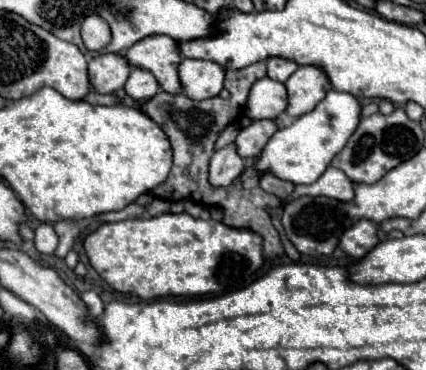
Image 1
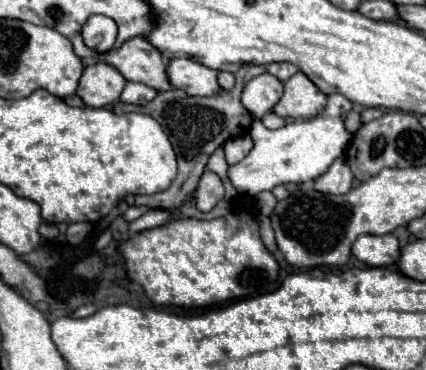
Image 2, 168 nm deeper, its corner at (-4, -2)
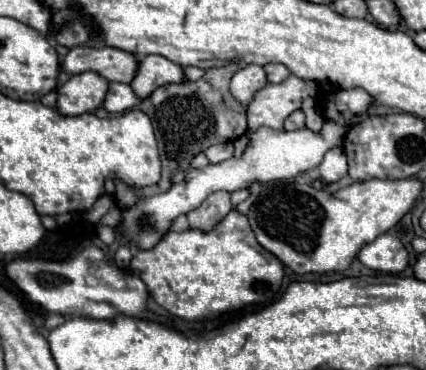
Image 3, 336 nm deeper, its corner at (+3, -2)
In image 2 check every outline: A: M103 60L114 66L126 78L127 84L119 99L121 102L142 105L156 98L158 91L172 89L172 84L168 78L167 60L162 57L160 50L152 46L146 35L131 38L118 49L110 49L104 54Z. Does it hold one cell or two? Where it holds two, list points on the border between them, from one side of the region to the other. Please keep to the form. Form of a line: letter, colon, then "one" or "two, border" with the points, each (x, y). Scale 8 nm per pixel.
A: two, border (127, 81), (141, 81), (157, 91)

